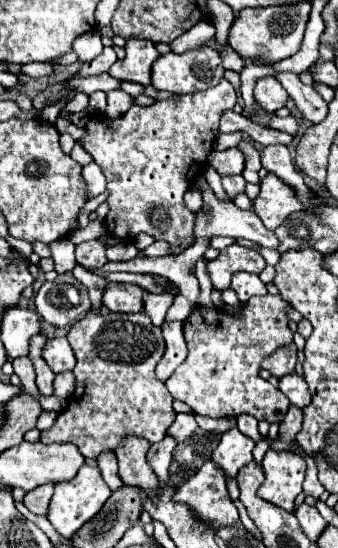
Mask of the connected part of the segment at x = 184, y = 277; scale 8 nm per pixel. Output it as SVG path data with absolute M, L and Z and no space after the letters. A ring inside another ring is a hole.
M209 237L199 239L199 243L193 243L189 249L185 249L181 255L171 257L135 257L131 261L125 262L107 262L100 269L93 269L91 272L97 275L103 275L111 272L129 272L129 273L155 273L163 275L169 281L173 281L181 295L185 295L189 301L197 301L199 297L199 283L197 277L193 275L195 263L203 257L205 249L209 247Z

